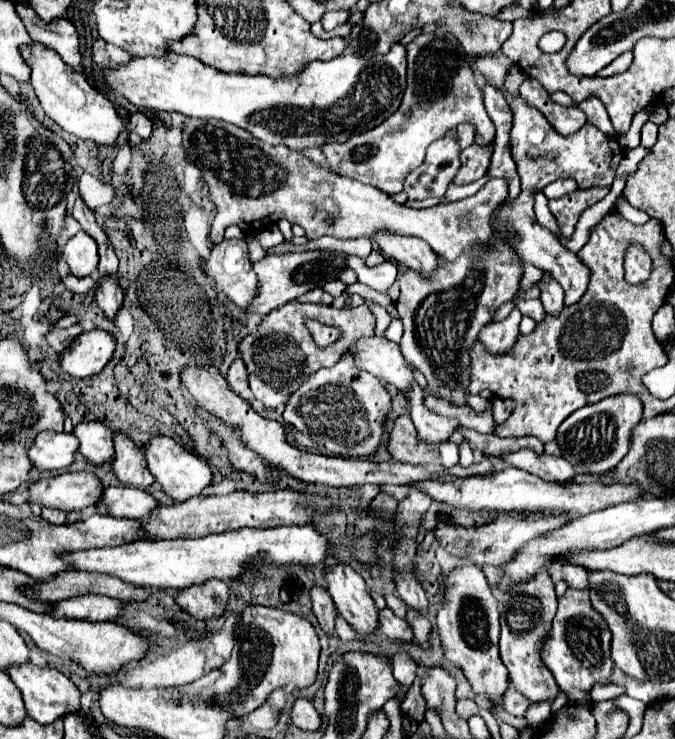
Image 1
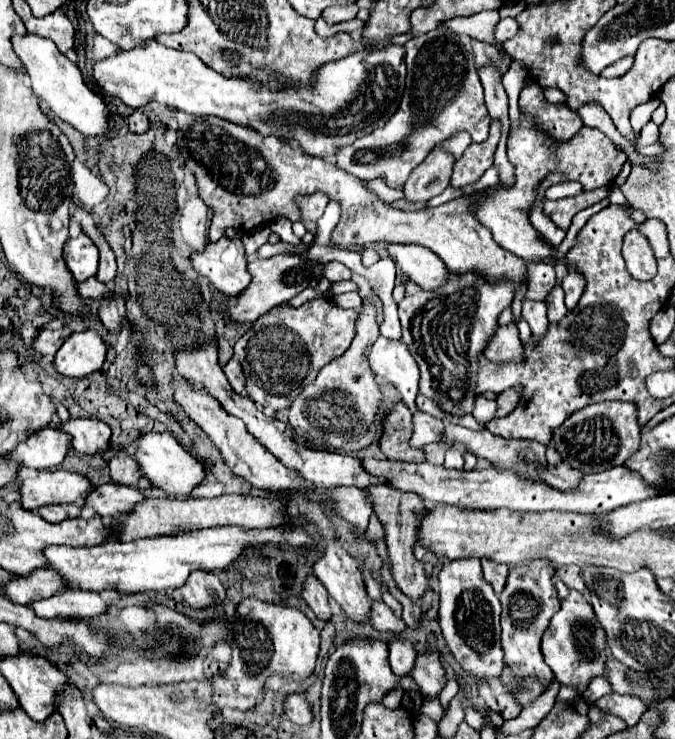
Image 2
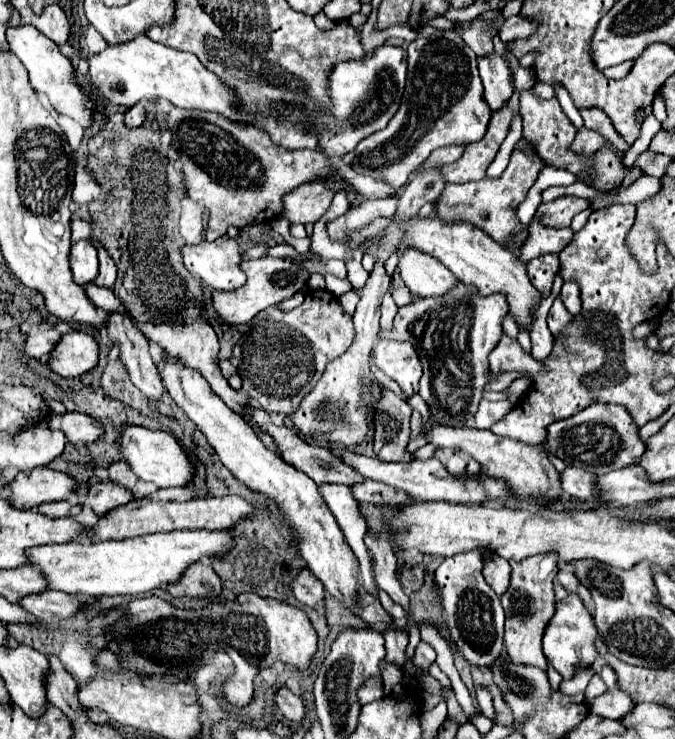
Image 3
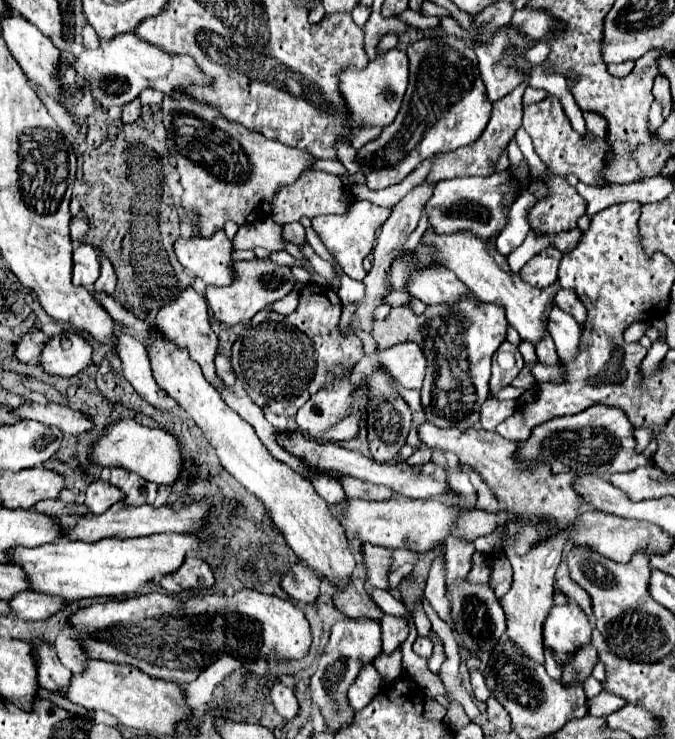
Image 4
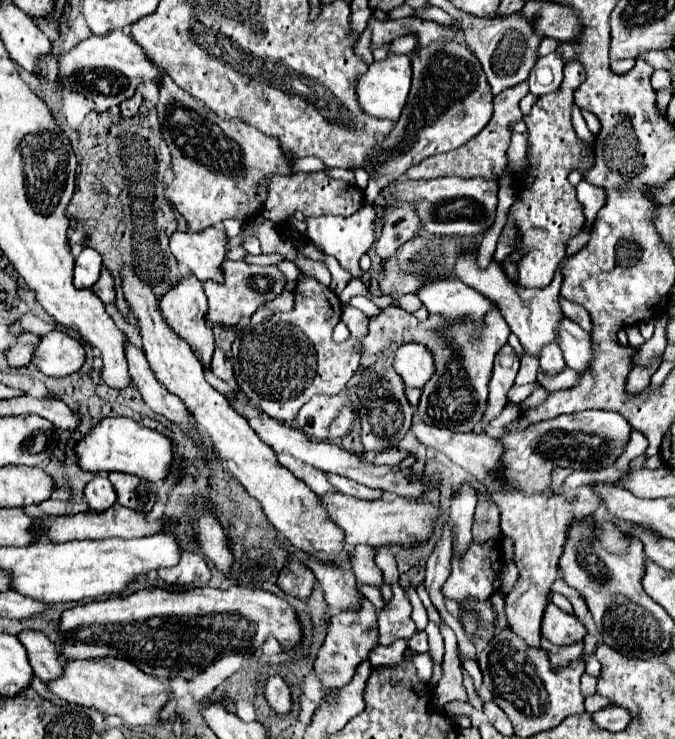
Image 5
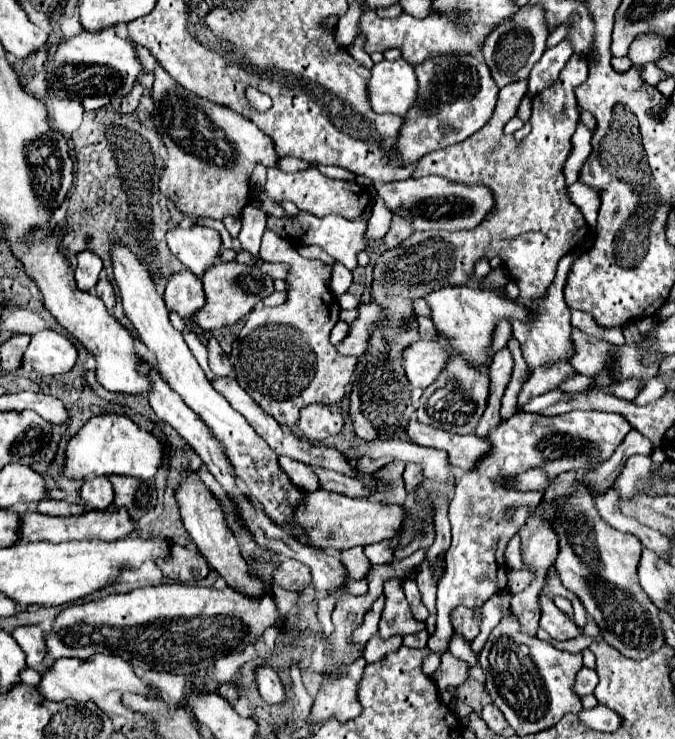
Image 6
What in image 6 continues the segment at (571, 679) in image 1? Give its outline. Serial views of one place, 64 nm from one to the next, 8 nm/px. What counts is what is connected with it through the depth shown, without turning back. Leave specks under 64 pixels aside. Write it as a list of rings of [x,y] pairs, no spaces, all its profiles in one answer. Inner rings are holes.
[[[540,596],[540,626],[556,640],[568,640],[578,636],[576,624],[566,618],[546,596]]]

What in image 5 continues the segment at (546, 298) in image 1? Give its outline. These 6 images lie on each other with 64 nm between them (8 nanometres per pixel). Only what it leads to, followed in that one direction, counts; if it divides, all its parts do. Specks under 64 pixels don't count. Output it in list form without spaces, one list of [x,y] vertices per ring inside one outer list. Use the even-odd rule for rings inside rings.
[[[564,320],[560,326],[560,344],[564,352],[566,366],[576,372],[586,372],[592,368],[594,362],[594,342],[588,332],[584,332],[578,324],[572,324],[572,320]]]

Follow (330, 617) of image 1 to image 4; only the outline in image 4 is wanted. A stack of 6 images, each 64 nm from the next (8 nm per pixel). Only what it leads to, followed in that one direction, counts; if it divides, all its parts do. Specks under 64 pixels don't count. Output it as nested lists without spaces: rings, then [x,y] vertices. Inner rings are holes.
[[[298,560],[296,566],[292,566],[282,578],[280,578],[280,586],[284,588],[284,592],[300,602],[306,604],[314,604],[318,592],[320,592],[320,578],[314,570],[308,568],[308,564],[304,560]]]

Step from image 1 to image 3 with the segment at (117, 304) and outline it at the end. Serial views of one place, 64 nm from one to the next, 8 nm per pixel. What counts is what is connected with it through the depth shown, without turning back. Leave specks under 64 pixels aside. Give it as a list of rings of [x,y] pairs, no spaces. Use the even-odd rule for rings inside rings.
[[[108,316],[108,338],[120,350],[120,362],[124,364],[132,384],[152,400],[160,400],[166,388],[158,376],[156,364],[148,352],[148,340],[134,328],[128,316]]]

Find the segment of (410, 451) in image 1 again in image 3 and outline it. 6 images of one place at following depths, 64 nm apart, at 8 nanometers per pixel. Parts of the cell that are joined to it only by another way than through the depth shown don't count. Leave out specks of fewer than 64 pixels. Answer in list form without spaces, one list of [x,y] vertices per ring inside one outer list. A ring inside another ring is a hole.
[[[382,388],[382,398],[374,406],[374,452],[384,462],[410,462],[412,454],[406,452],[410,434],[412,408],[388,388]]]

